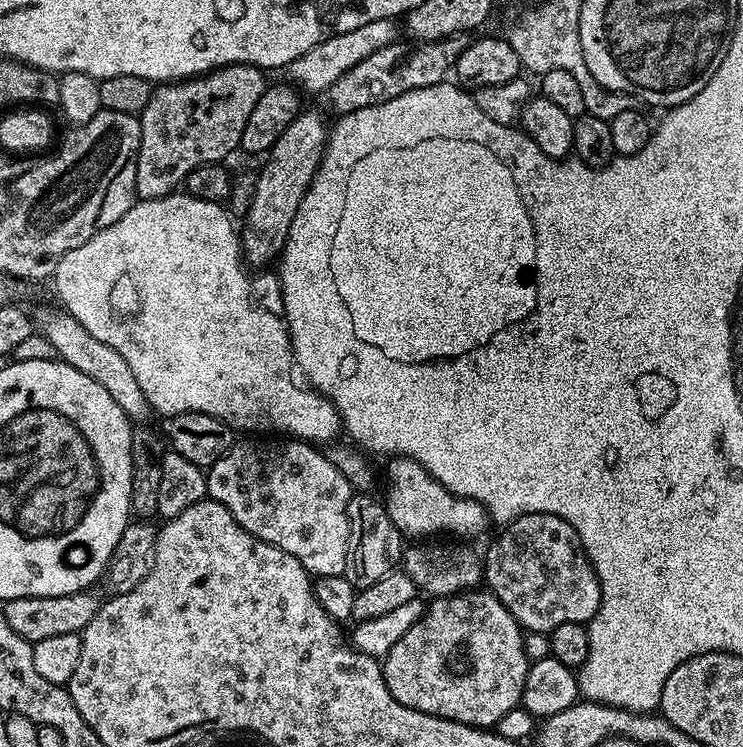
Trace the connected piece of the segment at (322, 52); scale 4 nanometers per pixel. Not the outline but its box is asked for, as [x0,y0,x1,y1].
[286,20,398,94]

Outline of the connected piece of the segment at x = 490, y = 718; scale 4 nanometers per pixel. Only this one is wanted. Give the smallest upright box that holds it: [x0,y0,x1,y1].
[383,590,530,729]

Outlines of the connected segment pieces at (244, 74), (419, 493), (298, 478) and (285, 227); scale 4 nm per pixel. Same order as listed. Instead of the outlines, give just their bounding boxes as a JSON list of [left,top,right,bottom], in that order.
[[136,64,266,200],[386,458,490,542],[207,438,354,577],[239,111,330,270]]

